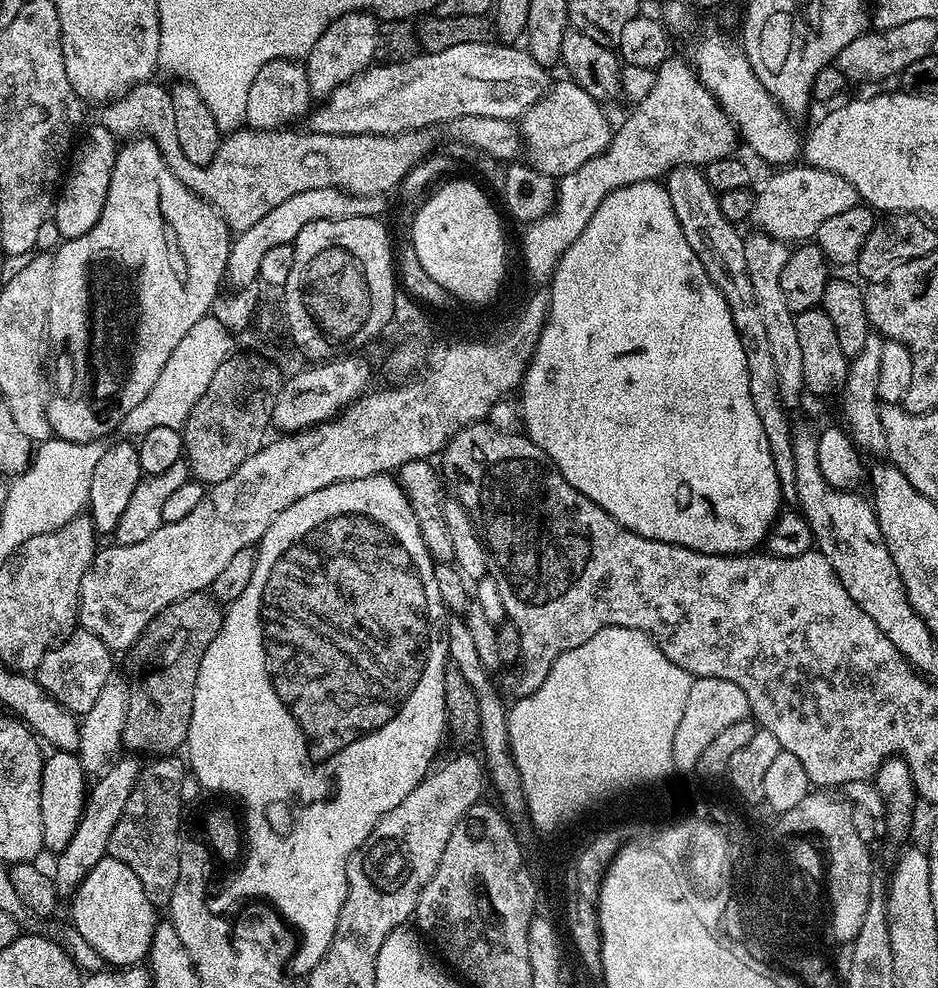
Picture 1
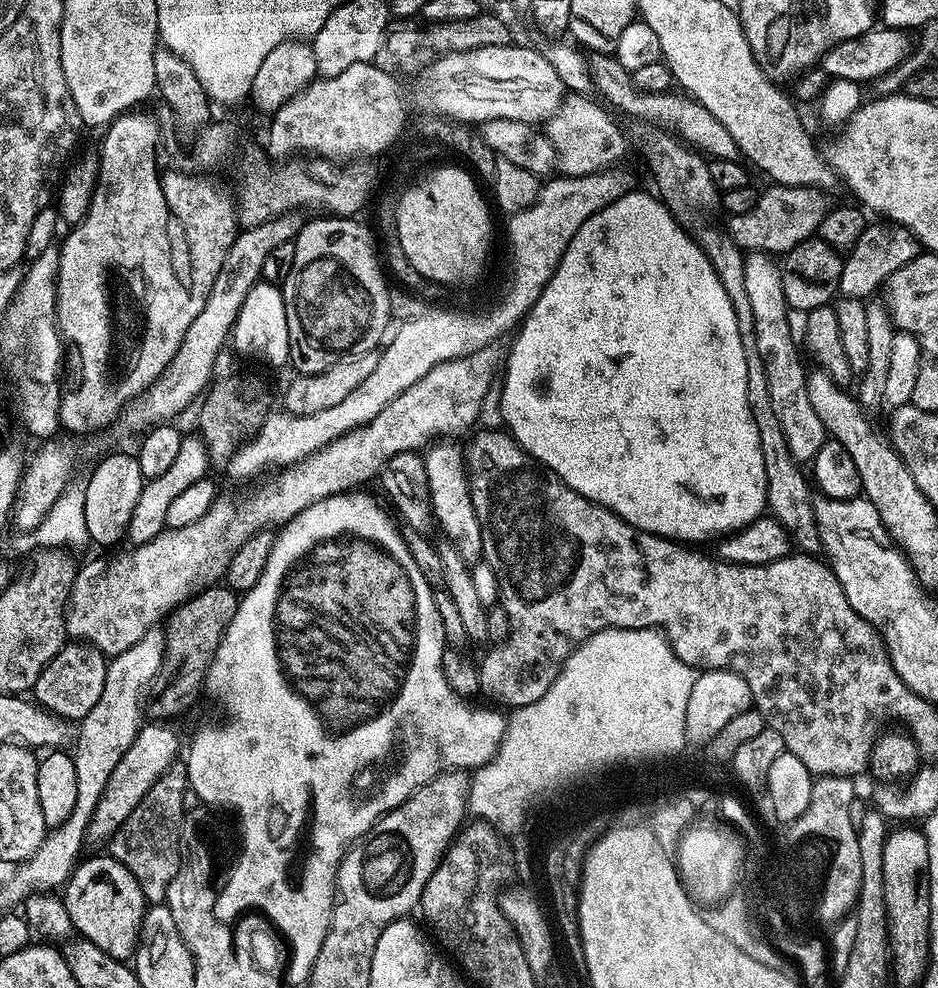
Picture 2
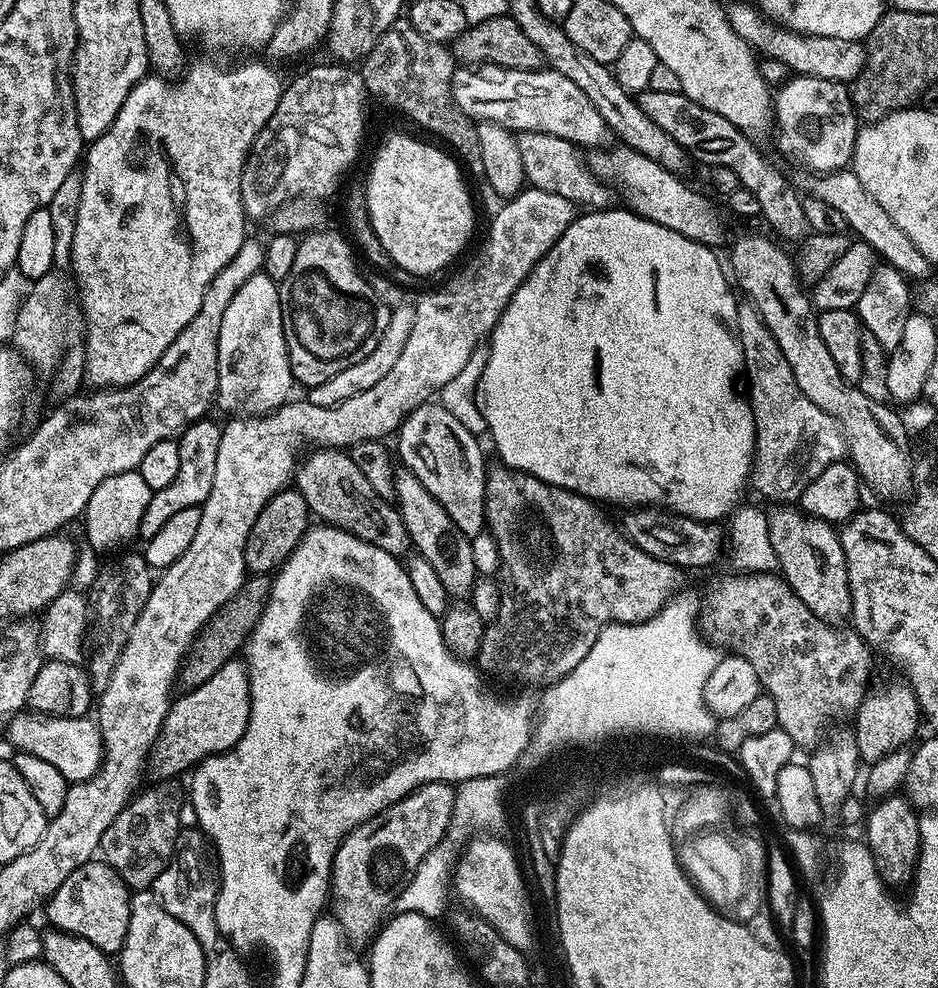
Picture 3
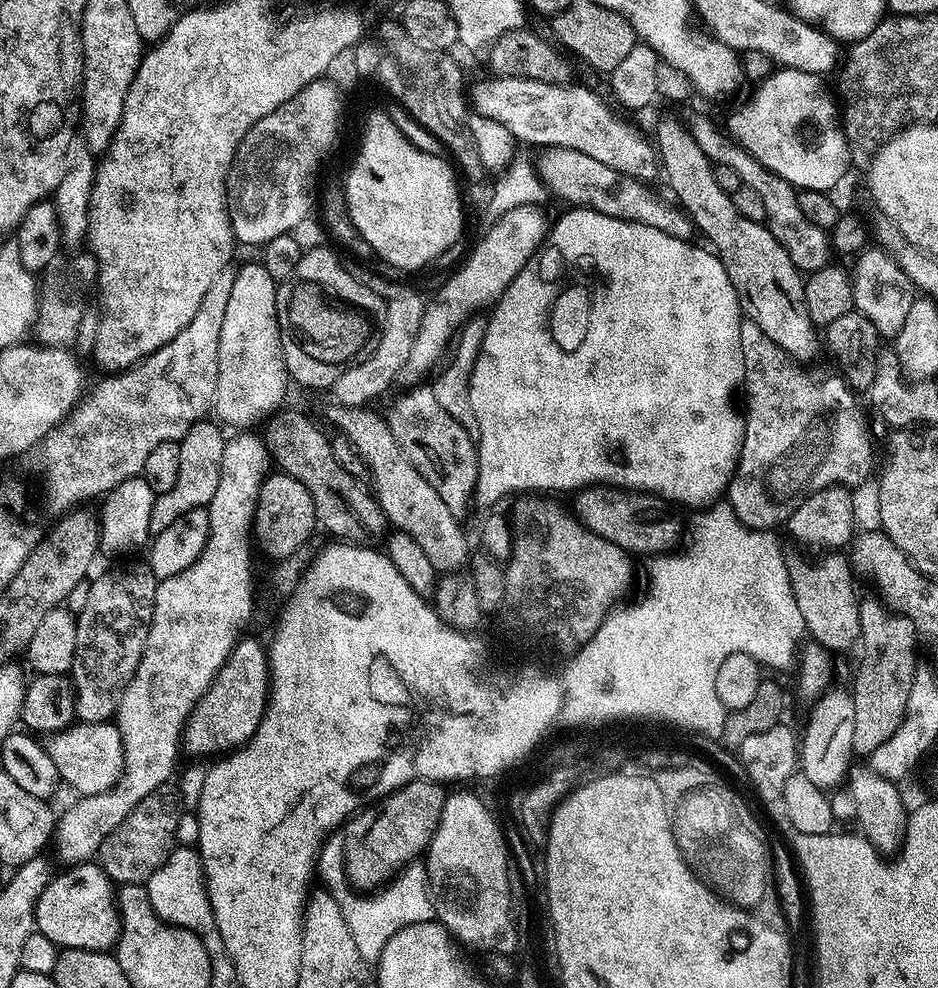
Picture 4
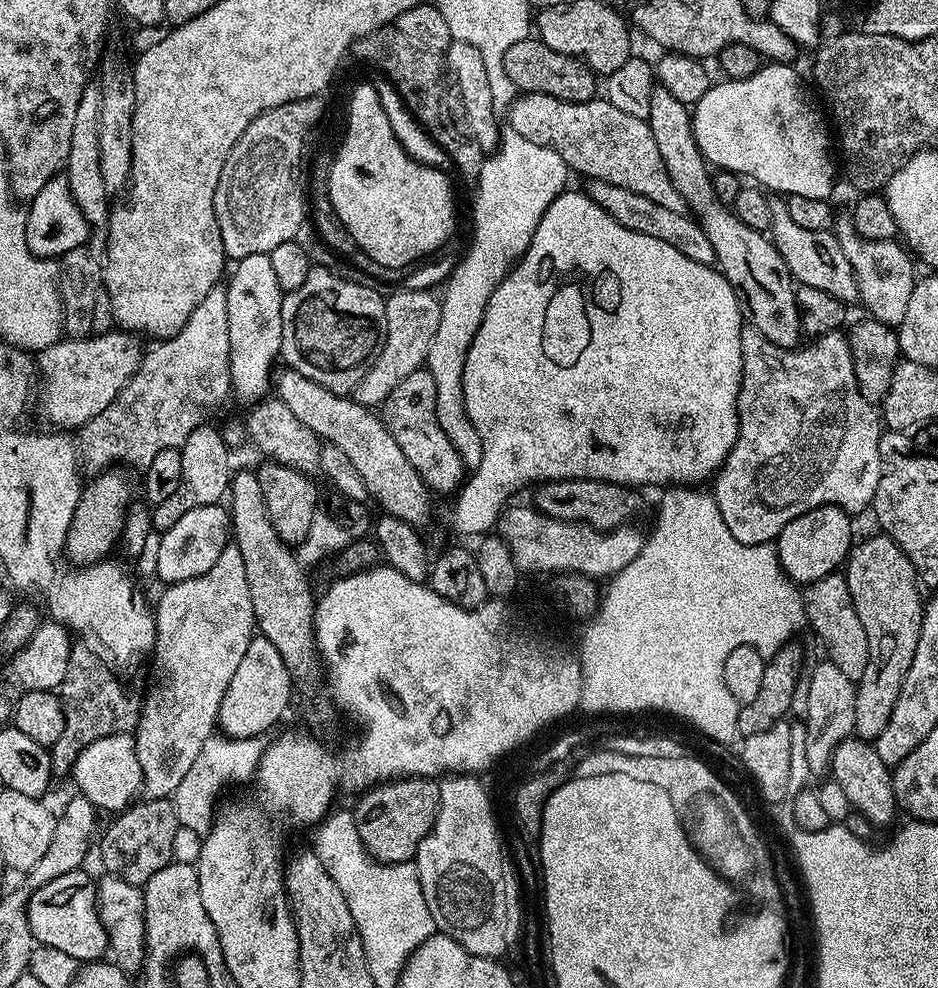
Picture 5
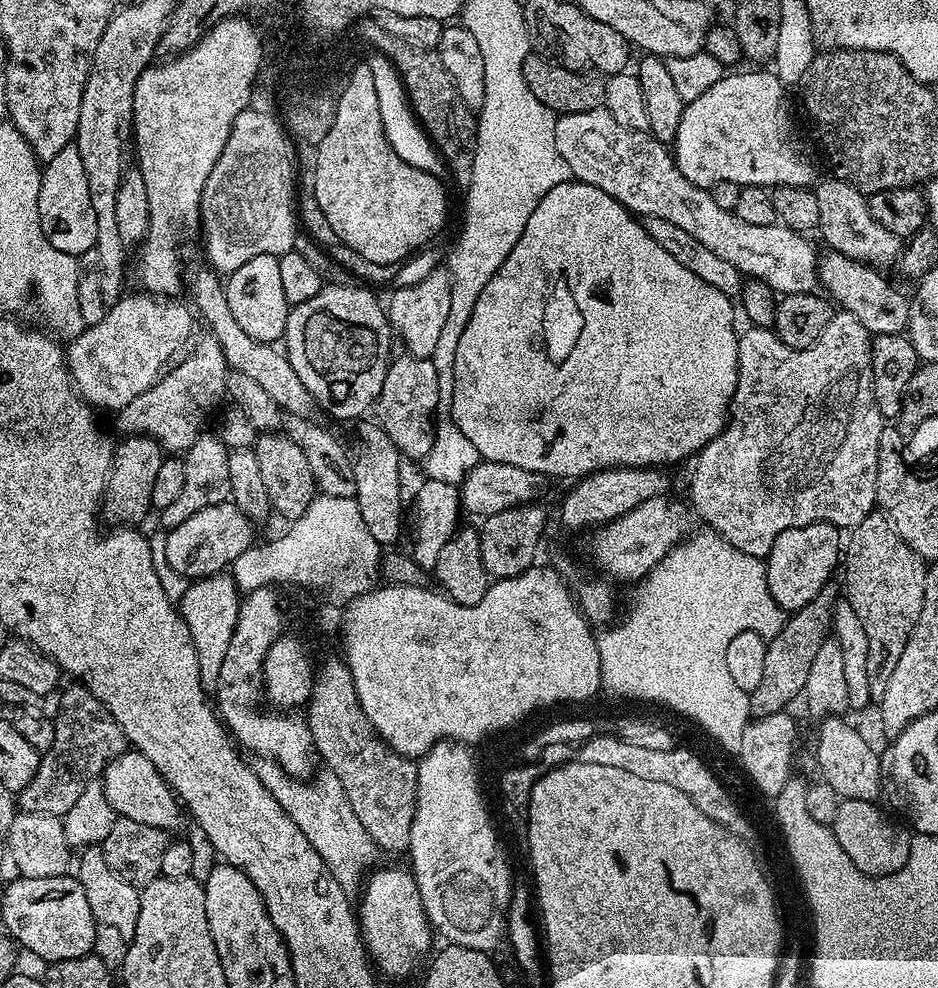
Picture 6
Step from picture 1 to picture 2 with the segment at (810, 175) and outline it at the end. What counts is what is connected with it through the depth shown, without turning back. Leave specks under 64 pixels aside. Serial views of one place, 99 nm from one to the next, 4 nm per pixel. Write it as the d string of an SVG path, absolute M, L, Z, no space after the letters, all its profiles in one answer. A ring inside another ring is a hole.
M768 186L768 189L760 192L754 210L727 217L727 235L740 249L748 252L769 254L789 252L791 248L798 246L798 242L809 239L819 229L826 211L824 196L823 191L815 188Z

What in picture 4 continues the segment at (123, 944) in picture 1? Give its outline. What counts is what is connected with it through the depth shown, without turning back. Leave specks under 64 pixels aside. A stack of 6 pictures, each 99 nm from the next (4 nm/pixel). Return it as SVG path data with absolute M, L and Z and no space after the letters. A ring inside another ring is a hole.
M96 862L71 865L55 877L46 890L36 899L36 931L49 936L61 949L85 948L91 952L108 952L115 949L120 938L120 916L118 902L114 897L113 881L108 879L104 869Z

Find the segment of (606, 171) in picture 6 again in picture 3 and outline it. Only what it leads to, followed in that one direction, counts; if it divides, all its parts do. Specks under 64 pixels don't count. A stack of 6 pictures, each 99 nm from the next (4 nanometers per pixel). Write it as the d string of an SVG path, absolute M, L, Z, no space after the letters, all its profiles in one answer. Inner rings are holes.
M485 64L475 70L460 66L452 75L452 101L473 121L501 124L516 134L554 134L584 150L599 145L599 140L606 136L602 114L590 106L590 98L586 98L570 78L551 70L527 72L498 68L494 64Z

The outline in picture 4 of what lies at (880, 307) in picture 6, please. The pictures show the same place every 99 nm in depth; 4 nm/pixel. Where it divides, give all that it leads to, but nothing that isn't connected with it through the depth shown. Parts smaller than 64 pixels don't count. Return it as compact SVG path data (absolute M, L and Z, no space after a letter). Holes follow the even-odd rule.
M694 113L692 117L687 118L686 125L692 131L694 142L702 146L702 154L706 154L706 158L712 161L713 165L734 166L735 172L740 175L741 184L751 186L762 198L762 202L766 202L766 226L774 234L782 250L790 254L790 262L794 262L794 266L799 268L801 273L811 274L820 268L829 267L829 233L825 229L814 226L814 222L810 222L810 218L802 214L796 197L797 189L793 188L790 182L778 178L778 174L774 174L766 166L758 163L725 129L724 133L706 113Z

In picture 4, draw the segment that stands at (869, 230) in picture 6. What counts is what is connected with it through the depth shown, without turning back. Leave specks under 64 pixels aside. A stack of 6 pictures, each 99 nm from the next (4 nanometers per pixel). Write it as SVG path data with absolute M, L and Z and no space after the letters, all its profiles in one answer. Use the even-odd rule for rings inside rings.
M879 246L861 251L855 260L856 272L854 268L851 275L852 303L855 311L861 312L876 327L881 337L895 338L898 330L902 330L902 325L906 323L910 306L914 306L918 299L916 287L910 282L910 278L906 278L906 274L902 274L898 262L894 262L894 258Z

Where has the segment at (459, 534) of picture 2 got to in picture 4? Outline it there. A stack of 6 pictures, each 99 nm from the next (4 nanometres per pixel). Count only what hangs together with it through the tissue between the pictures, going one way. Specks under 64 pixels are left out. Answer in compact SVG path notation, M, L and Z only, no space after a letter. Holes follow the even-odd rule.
M414 386L400 397L386 412L386 419L398 446L406 454L418 474L438 490L438 498L446 502L450 514L464 518L468 507L473 507L478 474L478 444L473 433L468 432L434 398L431 387ZM424 387L424 388L420 388Z

